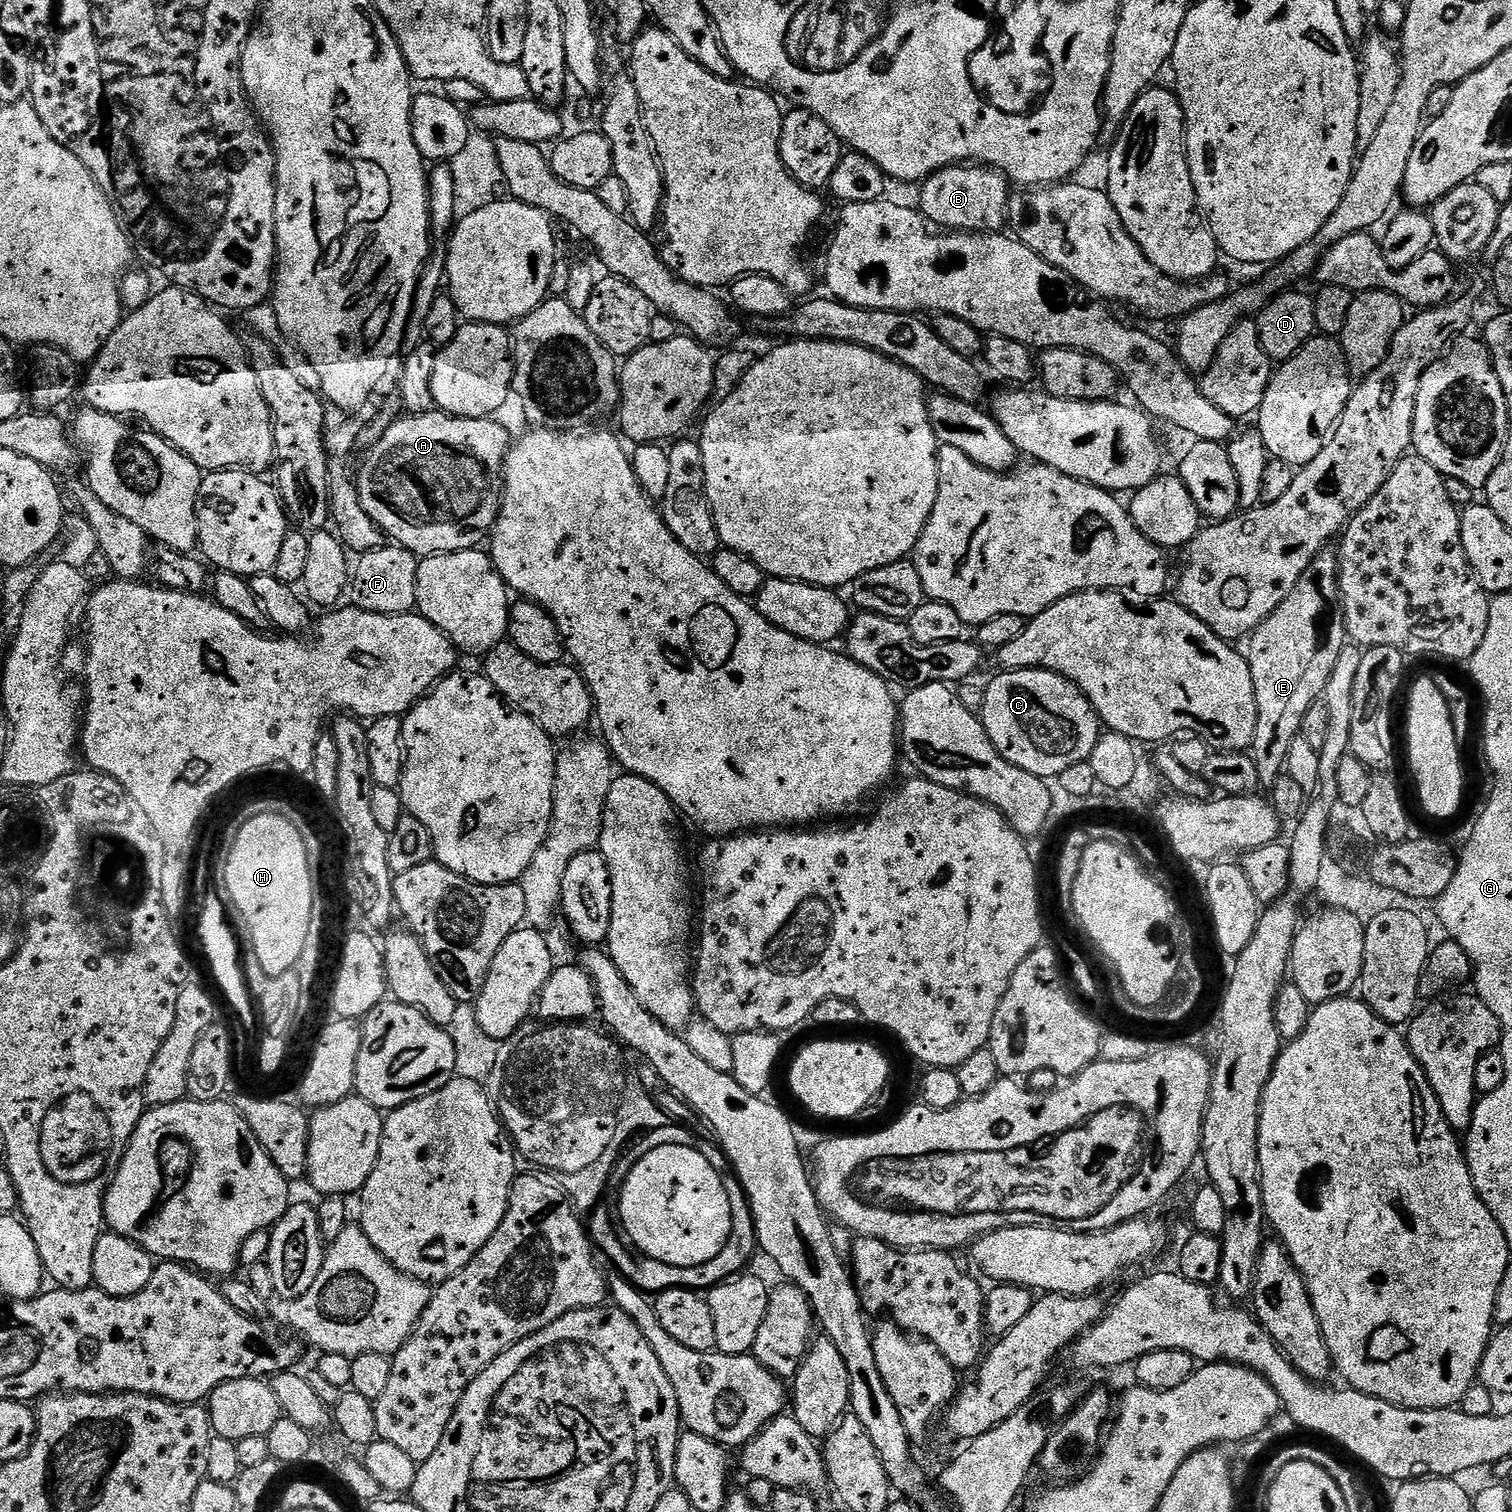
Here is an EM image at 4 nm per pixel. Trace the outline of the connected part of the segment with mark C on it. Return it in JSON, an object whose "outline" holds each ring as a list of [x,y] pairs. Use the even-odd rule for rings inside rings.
{"outline":[[[1023,668],[1017,672],[1004,670],[999,674],[1001,676],[991,677],[988,680],[986,702],[984,703],[983,710],[978,715],[984,722],[984,729],[990,738],[990,742],[998,750],[998,754],[1002,754],[1002,758],[1006,758],[1006,762],[1026,770],[1026,774],[1034,774],[1035,776],[1043,776],[1045,778],[1057,778],[1074,763],[1082,763],[1091,757],[1094,746],[1102,734],[1102,725],[1100,717],[1096,715],[1096,711],[1090,706],[1086,694],[1082,690],[1078,690],[1078,686],[1074,682],[1070,682],[1065,676],[1060,676],[1057,672],[1048,672],[1044,668]]]}

